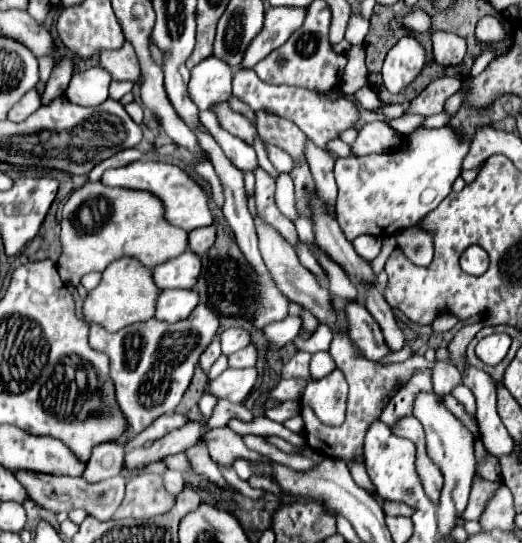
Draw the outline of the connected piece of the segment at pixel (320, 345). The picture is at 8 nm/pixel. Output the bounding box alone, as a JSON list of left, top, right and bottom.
[292,324,331,354]

